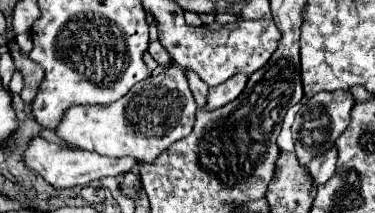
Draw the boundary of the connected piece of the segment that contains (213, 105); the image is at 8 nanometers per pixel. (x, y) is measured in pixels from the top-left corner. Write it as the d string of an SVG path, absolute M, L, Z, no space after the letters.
M238 73L236 77L228 79L224 85L218 85L216 89L210 89L206 109L218 109L218 107L224 107L226 103L234 101L242 93L246 81L248 81L248 77L244 77L244 73Z

